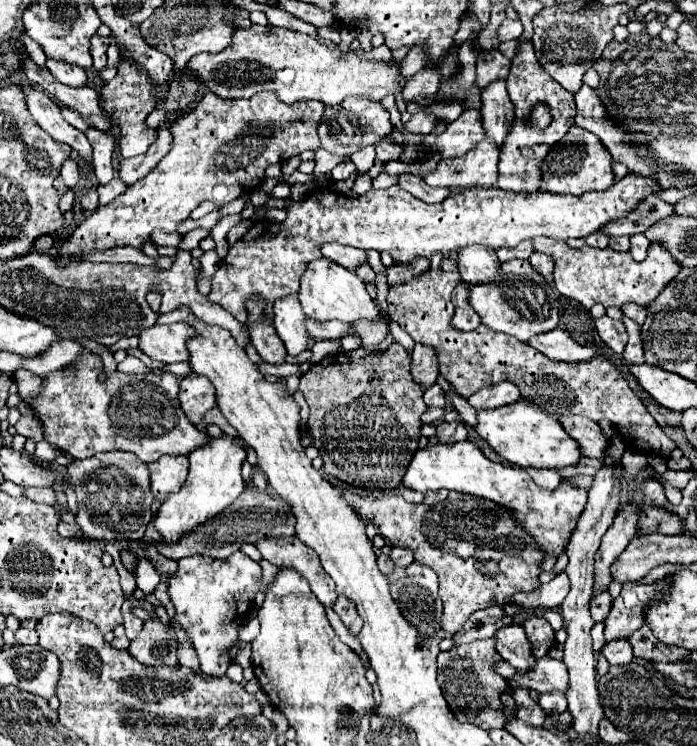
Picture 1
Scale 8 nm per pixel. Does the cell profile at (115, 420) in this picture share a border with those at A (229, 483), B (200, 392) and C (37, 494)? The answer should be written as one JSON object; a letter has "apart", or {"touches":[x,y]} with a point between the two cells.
{"A":{"touches":[198,446]},"B":{"touches":[180,405]},"C":"apart"}

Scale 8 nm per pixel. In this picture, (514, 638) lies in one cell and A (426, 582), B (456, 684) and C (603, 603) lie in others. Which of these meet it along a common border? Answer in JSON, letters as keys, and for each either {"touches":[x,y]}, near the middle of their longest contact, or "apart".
{"A":"apart","B":{"touches":[496,648]},"C":"apart"}

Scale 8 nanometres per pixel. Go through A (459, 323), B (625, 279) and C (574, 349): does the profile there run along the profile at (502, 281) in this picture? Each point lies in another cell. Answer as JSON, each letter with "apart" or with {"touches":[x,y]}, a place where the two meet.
{"A":{"touches":[472,305]},"B":{"touches":[557,290]},"C":{"touches":[542,333]}}

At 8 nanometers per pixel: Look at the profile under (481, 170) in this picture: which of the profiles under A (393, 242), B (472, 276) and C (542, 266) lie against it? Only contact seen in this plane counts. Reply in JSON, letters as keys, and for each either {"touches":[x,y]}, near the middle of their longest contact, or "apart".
{"A":{"touches":[475,186]},"B":"apart","C":"apart"}

